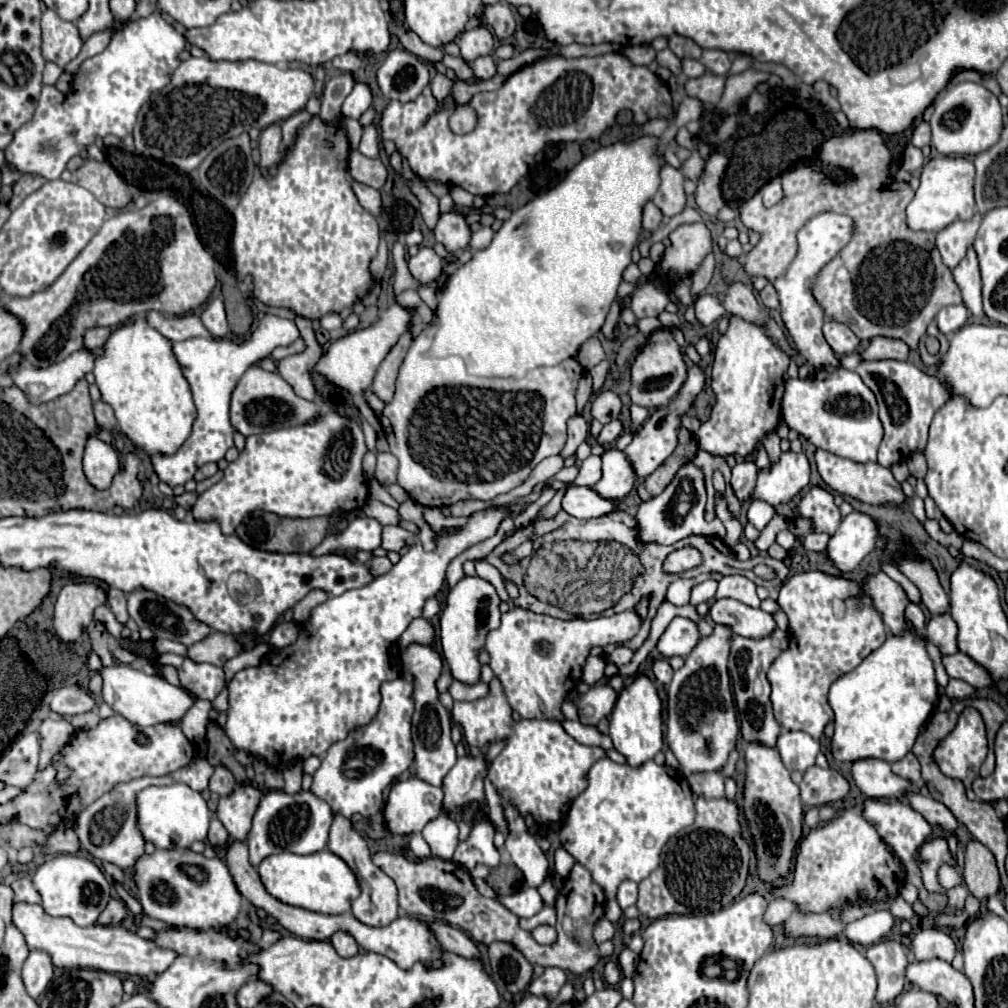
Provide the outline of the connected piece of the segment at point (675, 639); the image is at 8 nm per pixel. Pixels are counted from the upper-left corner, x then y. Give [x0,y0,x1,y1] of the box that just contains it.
[656,617,700,657]

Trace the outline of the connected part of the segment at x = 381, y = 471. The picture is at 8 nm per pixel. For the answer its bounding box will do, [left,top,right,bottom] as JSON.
[376,453,398,487]

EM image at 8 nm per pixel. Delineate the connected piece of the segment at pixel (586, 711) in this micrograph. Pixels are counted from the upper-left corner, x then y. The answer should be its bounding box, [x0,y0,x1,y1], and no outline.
[578,683,618,725]

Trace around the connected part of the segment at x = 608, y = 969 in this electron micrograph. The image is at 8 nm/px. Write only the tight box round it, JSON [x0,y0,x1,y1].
[604,963,620,985]

